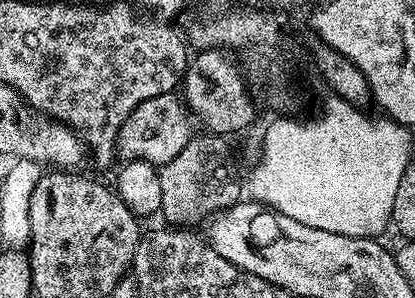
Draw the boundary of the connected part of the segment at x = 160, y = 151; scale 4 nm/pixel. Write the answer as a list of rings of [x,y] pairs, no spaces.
[[[176,92],[158,94],[158,98],[150,98],[147,102],[142,102],[126,118],[122,130],[116,139],[116,150],[121,161],[145,160],[157,166],[163,166],[170,162],[170,158],[175,158],[177,154],[182,154],[182,148],[186,146],[194,137],[192,131],[194,117],[188,111],[188,105]]]

